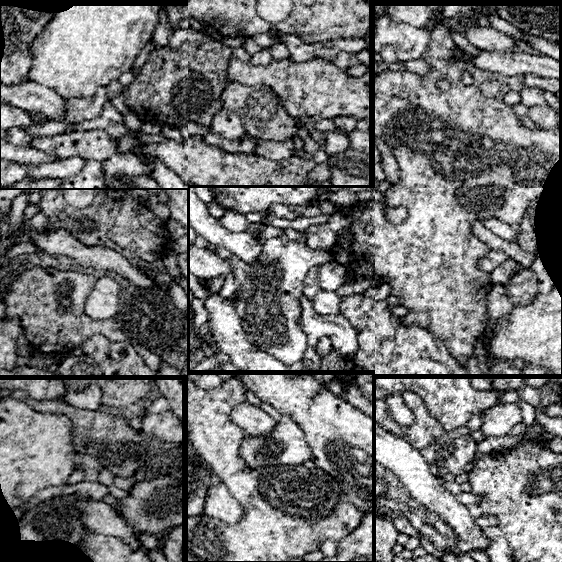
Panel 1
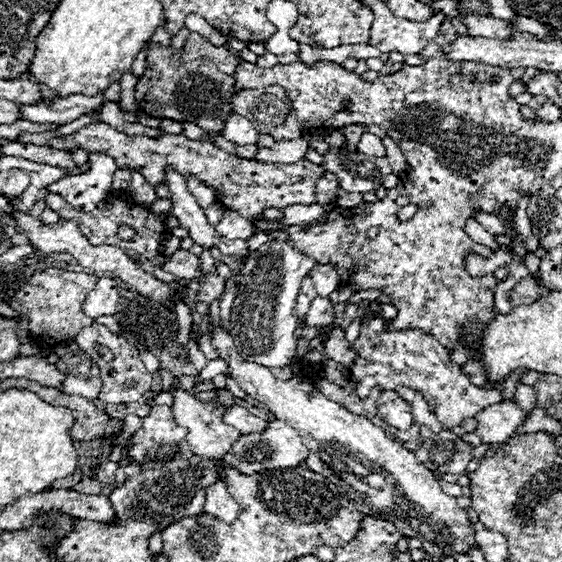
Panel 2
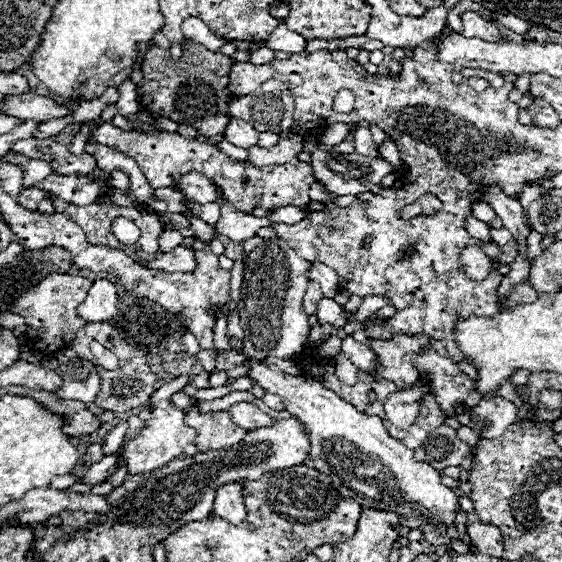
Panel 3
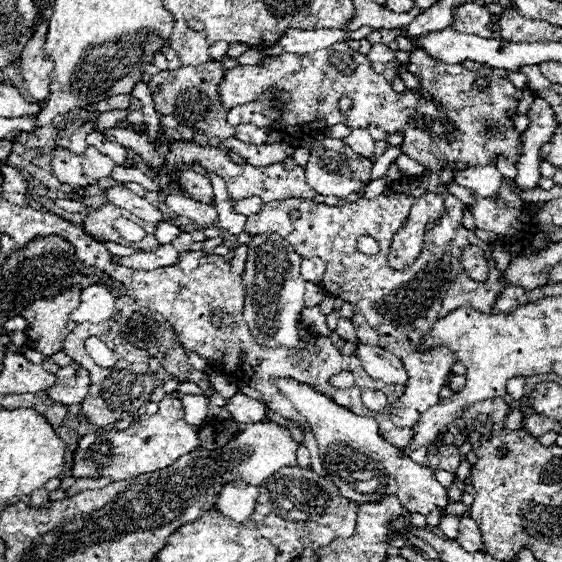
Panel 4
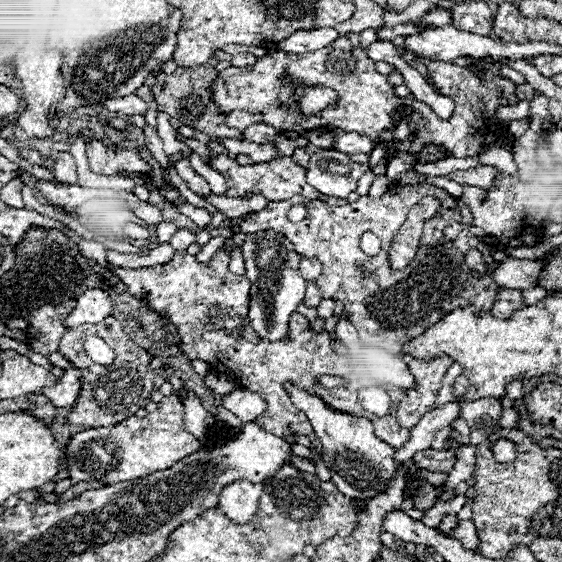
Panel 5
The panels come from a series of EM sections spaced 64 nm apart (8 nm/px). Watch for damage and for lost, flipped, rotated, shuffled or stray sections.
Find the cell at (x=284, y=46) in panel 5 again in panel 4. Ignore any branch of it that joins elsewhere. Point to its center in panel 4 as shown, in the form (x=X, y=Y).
(x=295, y=41)

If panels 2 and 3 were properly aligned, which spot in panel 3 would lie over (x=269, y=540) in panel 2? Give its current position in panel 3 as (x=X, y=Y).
(x=274, y=541)

